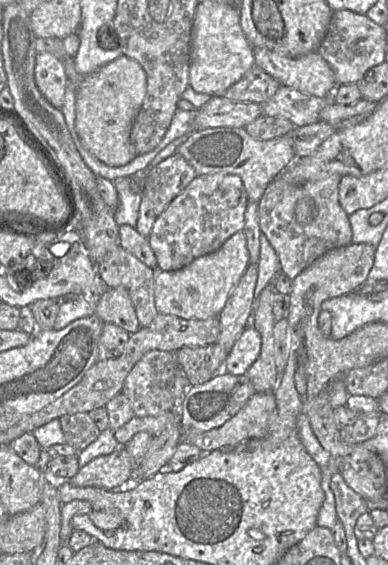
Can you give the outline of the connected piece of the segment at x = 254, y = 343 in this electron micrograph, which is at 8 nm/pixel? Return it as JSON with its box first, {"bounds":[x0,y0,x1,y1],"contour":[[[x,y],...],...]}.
{"bounds":[222,325,261,375],"contour":[[[249,325],[235,341],[222,370],[233,375],[243,375],[258,359],[260,351],[261,335],[253,325]]]}

